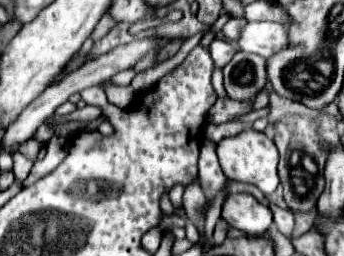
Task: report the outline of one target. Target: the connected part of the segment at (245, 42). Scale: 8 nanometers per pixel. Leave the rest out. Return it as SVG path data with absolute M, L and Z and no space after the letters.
M248 23L242 31L242 37L236 41L236 47L246 53L262 55L264 59L276 55L278 51L290 45L288 31L280 23Z

